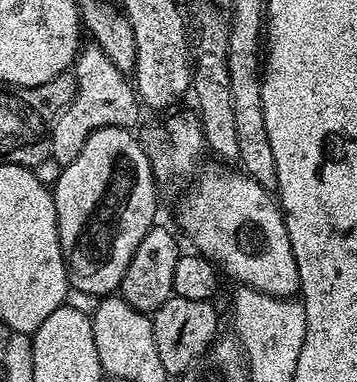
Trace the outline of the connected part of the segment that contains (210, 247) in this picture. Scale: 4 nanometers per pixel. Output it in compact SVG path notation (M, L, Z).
M230 167L207 168L194 177L190 185L191 193L179 212L179 224L198 255L204 256L212 264L223 268L240 285L247 285L267 295L277 297L294 297L299 290L297 262L293 258L293 246L289 242L289 230L283 221L283 210L276 197L265 189L254 178L242 171L230 172Z

